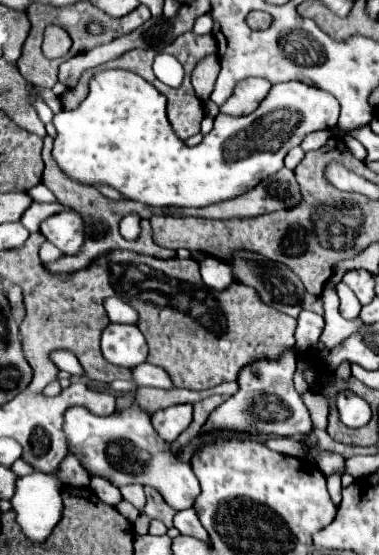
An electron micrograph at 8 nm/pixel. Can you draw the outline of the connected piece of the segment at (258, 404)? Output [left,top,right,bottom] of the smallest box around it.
[199,350,311,436]

